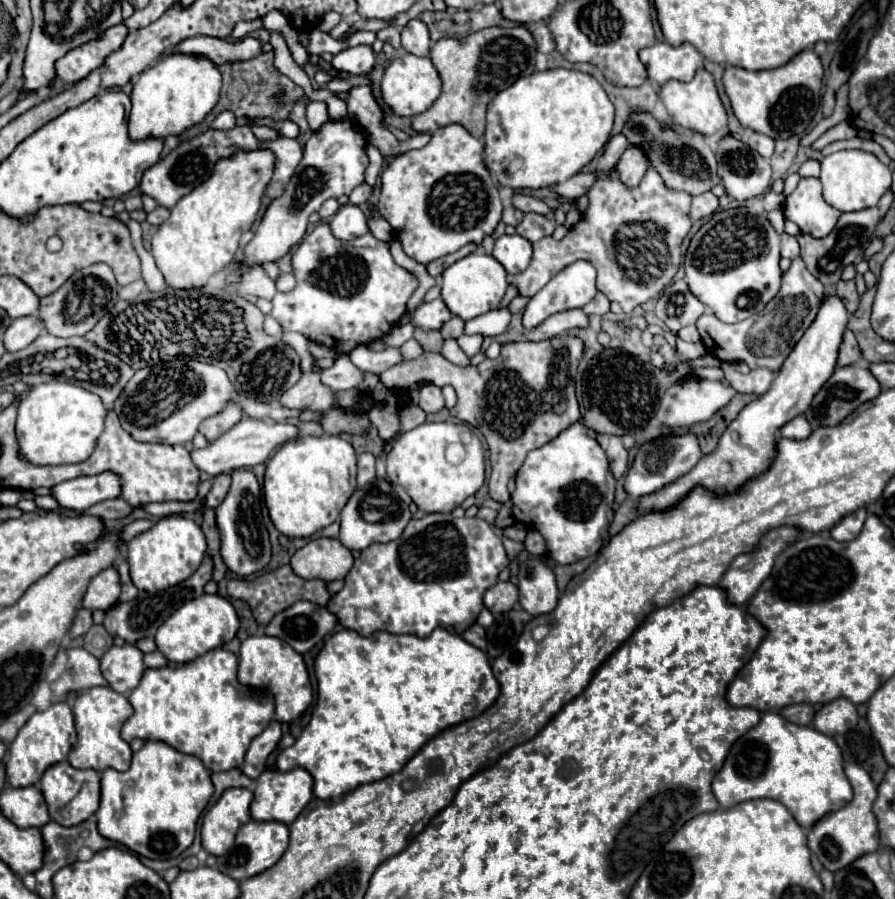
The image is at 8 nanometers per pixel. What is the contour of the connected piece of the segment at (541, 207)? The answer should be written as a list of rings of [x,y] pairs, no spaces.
[[[521,194],[513,196],[513,206],[519,208],[521,212],[535,212],[535,214],[541,214],[541,216],[547,216],[551,212],[549,206],[543,200],[533,198],[533,196],[521,196]]]

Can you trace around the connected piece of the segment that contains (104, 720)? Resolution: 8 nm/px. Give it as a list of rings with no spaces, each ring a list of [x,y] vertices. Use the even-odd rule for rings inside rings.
[[[109,686],[101,688],[89,688],[81,694],[77,694],[73,702],[73,716],[75,716],[75,728],[77,728],[77,744],[71,748],[67,760],[73,768],[91,768],[97,772],[103,772],[107,768],[113,770],[129,770],[131,766],[131,748],[129,744],[119,736],[121,726],[127,718],[133,716],[133,708],[127,700],[127,696],[111,690]]]

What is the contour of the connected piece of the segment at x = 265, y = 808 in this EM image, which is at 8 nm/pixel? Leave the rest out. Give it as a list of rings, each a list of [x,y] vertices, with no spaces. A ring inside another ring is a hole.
[[[295,768],[289,772],[279,772],[279,770],[265,770],[257,778],[257,788],[255,788],[255,798],[251,802],[251,816],[257,822],[283,822],[291,824],[299,812],[307,806],[307,802],[313,798],[313,778],[305,768]]]

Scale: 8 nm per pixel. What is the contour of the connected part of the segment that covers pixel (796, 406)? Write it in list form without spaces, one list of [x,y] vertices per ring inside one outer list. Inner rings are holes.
[[[839,296],[825,298],[817,312],[817,318],[809,326],[809,330],[805,330],[805,334],[801,336],[797,346],[791,350],[789,358],[783,362],[771,388],[763,396],[751,400],[739,412],[739,416],[723,432],[717,450],[709,456],[703,456],[691,472],[687,472],[673,484],[661,488],[655,494],[639,498],[639,508],[641,510],[665,510],[665,508],[677,504],[697,484],[707,486],[709,490],[719,492],[719,494],[733,492],[741,484],[745,484],[749,478],[767,470],[767,466],[771,464],[771,460],[775,456],[775,440],[777,440],[775,432],[791,418],[803,414],[809,408],[809,402],[813,400],[817,390],[829,380],[829,376],[833,374],[835,364],[837,364],[837,354],[839,354],[839,346],[843,342],[845,330],[847,330],[847,308],[845,308],[843,300]]]

